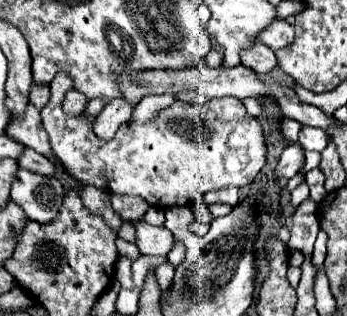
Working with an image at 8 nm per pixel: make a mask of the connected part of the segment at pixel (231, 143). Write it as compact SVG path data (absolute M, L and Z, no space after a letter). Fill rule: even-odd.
M60 72L54 76L50 90L50 102L42 108L42 124L44 130L50 136L50 146L56 154L56 158L62 162L64 170L82 186L96 186L100 190L108 190L114 194L134 194L144 198L150 206L156 208L170 208L170 206L188 206L198 202L206 192L218 190L218 188L230 188L248 186L260 168L266 162L266 144L262 126L256 118L248 116L244 104L236 98L216 98L206 104L192 104L176 100L172 106L160 110L156 118L148 122L136 122L128 120L120 124L116 130L116 136L112 140L102 140L94 134L94 116L78 114L68 116L62 110L62 102L66 92L74 86L74 80L70 74Z

